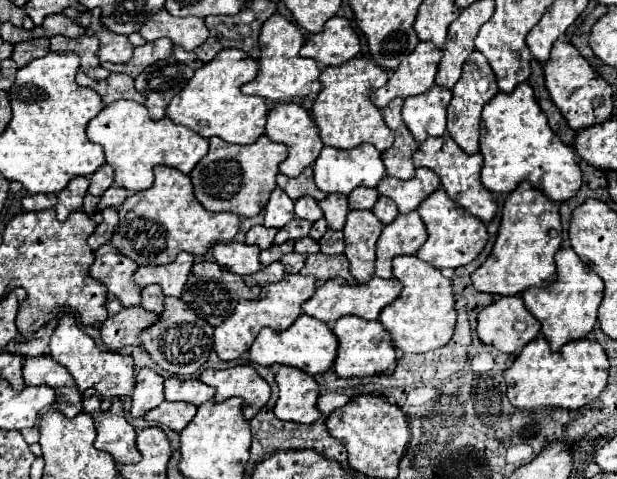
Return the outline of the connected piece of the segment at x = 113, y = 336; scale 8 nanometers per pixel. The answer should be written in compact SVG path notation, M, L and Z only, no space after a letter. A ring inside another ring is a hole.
M118 300L106 302L108 318L100 324L100 334L108 350L118 350L122 346L140 346L138 332L158 320L158 314L148 312L140 306L126 308Z

